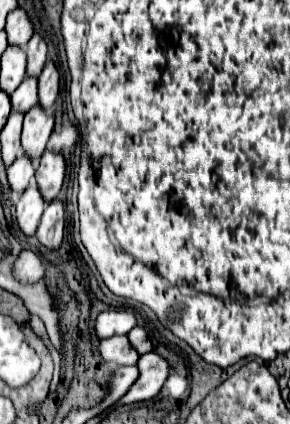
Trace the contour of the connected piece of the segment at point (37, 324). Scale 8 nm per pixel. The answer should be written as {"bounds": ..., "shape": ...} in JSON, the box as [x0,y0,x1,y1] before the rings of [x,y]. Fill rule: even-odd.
{"bounds":[28,314,60,397],"shape":[[[30,314],[30,319],[28,324],[31,326],[33,331],[42,339],[44,344],[47,346],[48,350],[51,353],[53,363],[54,363],[54,374],[53,379],[50,384],[50,389],[48,393],[48,397],[55,393],[57,385],[60,382],[59,375],[60,375],[60,356],[56,349],[53,347],[52,343],[49,340],[48,334],[46,332],[46,328],[42,320],[34,314]]]}

